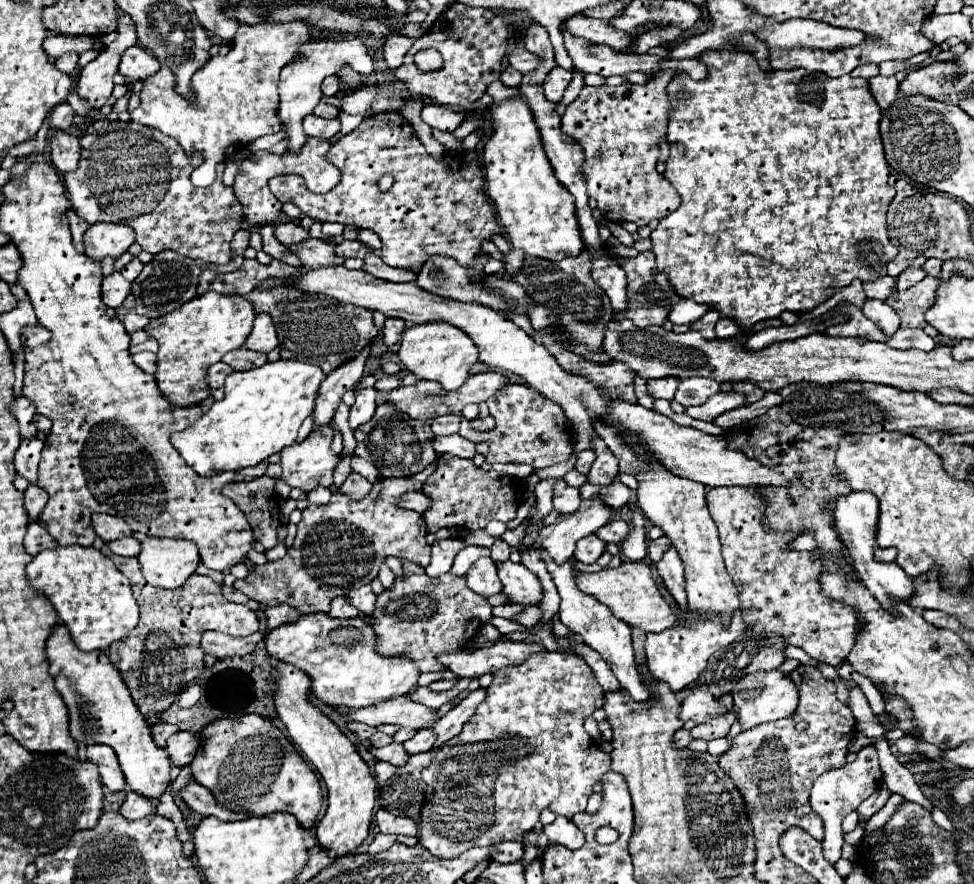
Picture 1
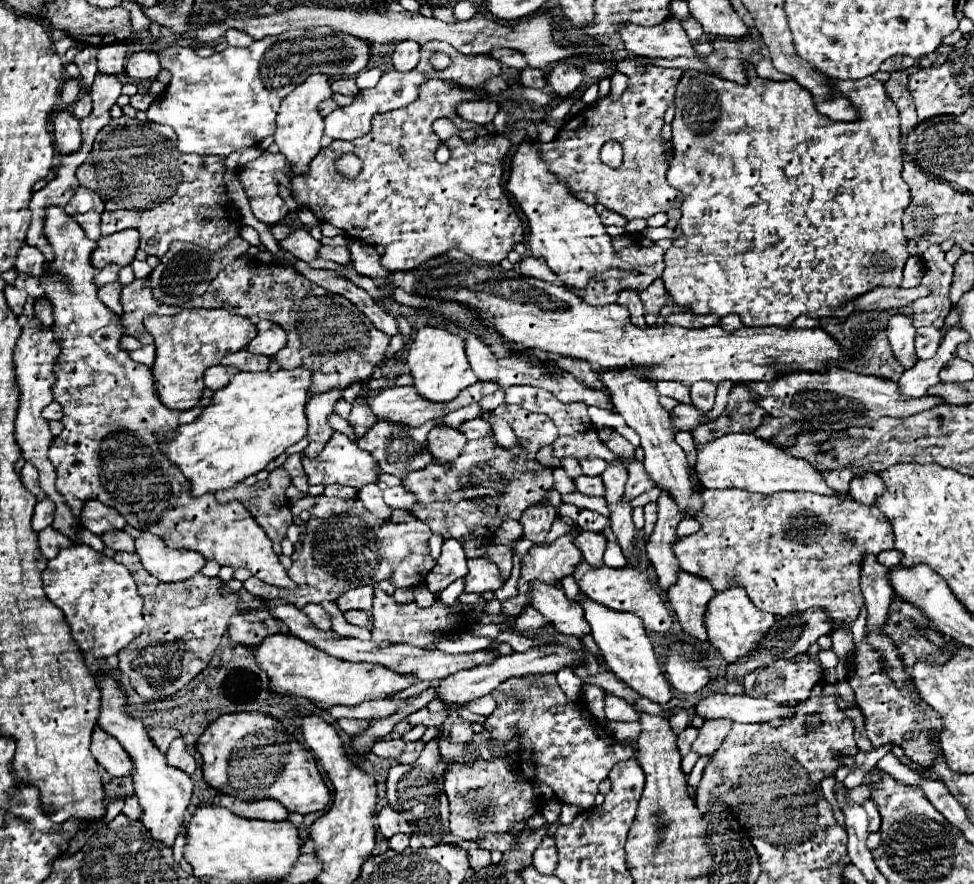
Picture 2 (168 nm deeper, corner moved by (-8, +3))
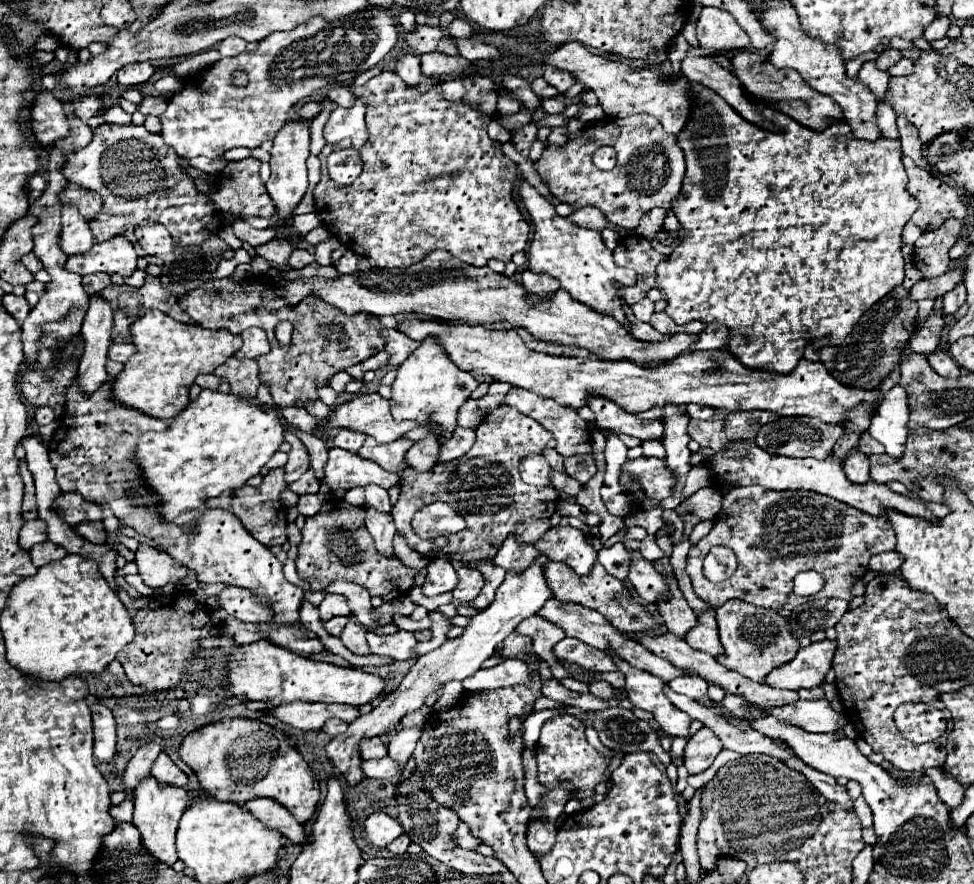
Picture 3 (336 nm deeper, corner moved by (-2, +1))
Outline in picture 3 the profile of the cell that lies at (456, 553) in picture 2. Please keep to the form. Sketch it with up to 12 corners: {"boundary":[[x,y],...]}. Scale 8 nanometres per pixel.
{"boundary":[[444,558],[428,564],[424,596],[456,588],[456,570]]}

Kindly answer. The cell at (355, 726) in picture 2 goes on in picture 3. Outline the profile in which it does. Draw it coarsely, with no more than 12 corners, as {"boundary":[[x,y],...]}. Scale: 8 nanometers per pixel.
{"boundary":[[330,720],[322,726],[326,734],[336,736],[344,732],[348,724],[338,720]]}

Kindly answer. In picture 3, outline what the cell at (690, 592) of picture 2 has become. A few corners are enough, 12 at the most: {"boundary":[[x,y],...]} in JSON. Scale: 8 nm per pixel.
{"boundary":[[714,608],[698,616],[684,640],[714,658],[724,654]]}

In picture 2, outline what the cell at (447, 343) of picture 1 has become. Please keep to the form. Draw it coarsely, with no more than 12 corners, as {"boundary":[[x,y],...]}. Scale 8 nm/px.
{"boundary":[[422,326],[406,362],[416,390],[450,402],[478,380],[464,338]]}

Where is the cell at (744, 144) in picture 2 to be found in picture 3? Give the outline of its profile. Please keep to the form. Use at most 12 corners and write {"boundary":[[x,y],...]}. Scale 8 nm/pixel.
{"boundary":[[694,96],[656,282],[790,374],[904,280],[900,140]]}

